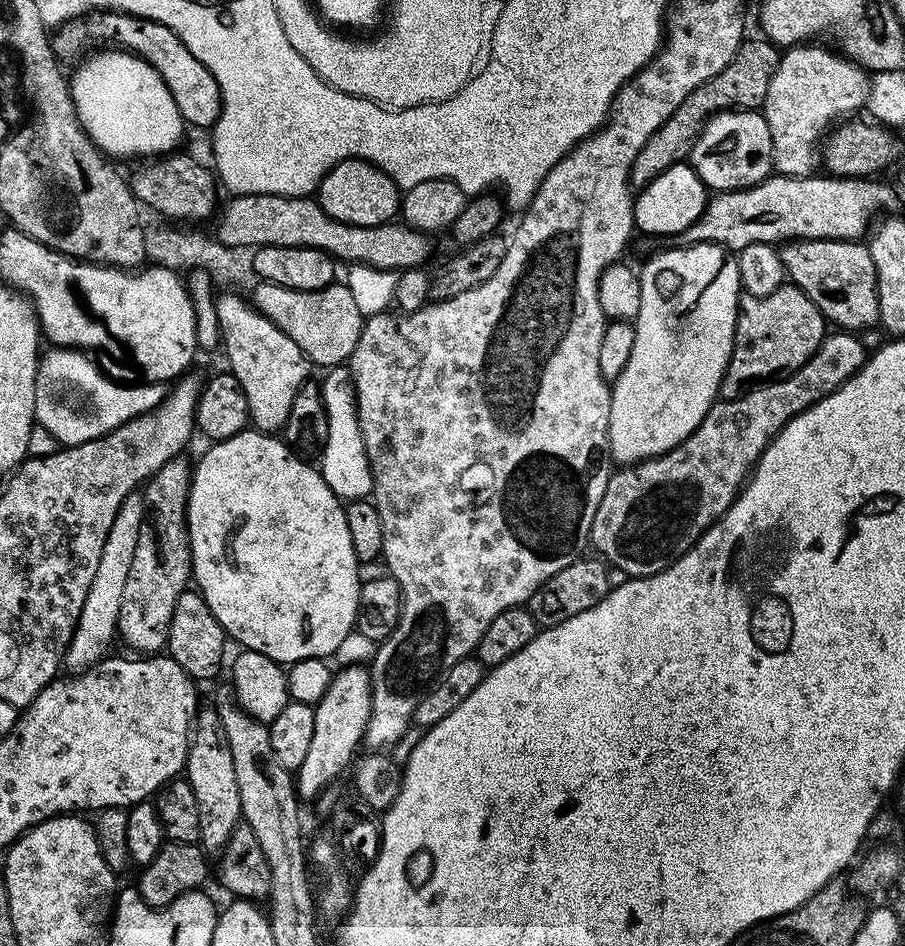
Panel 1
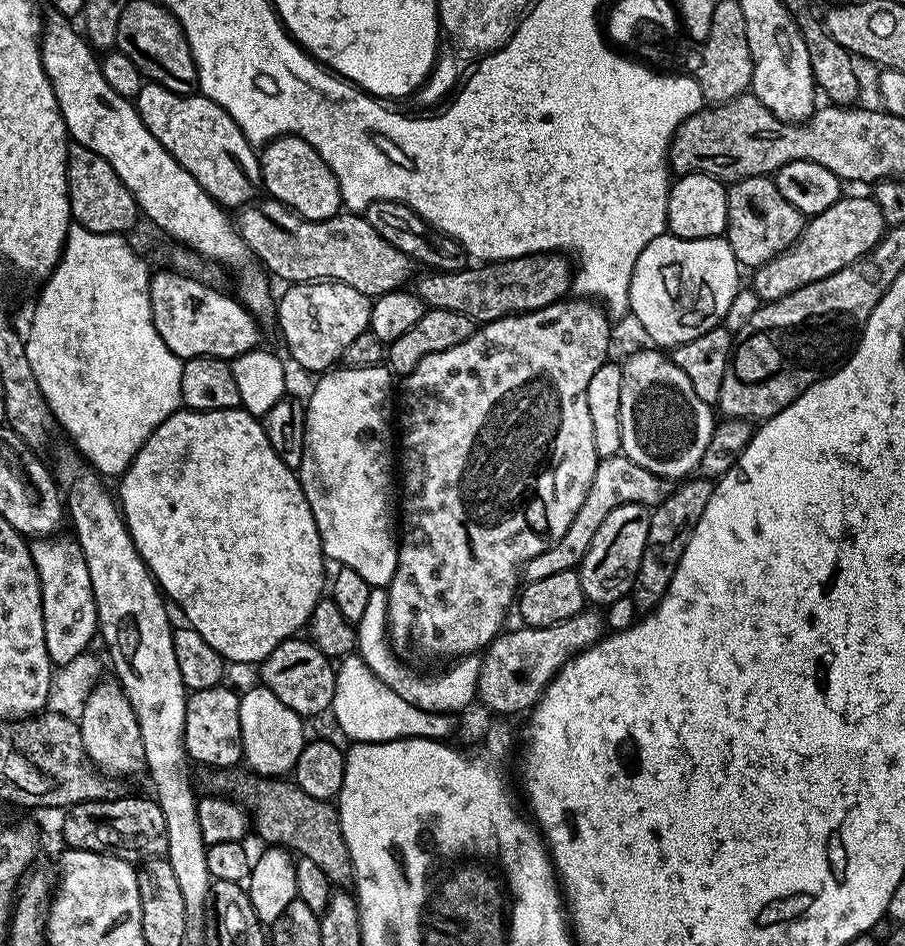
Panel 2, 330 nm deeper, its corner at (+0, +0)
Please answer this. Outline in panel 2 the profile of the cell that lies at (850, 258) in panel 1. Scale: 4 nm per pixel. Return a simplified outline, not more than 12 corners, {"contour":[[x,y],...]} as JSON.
{"contour":[[771,175],[727,185],[726,239],[761,268],[800,237],[806,217]]}

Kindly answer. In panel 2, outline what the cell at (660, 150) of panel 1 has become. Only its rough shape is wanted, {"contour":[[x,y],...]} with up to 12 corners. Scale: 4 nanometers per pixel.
{"contour":[[559,252],[425,271],[428,308],[477,325],[567,297],[574,264]]}

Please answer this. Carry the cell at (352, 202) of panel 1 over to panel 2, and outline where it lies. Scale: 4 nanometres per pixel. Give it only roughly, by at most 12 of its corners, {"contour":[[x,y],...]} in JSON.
{"contour":[[301,136],[259,153],[262,188],[304,220],[341,211],[340,183]]}

